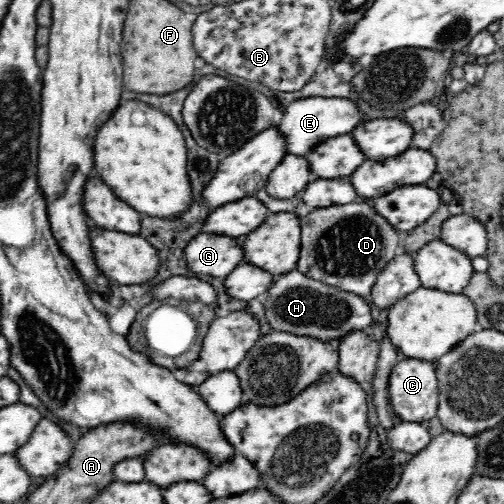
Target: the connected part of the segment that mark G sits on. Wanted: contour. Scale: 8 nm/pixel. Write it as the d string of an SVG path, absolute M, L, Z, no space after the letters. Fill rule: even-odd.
M196 234L182 252L186 267L200 279L225 278L242 263L239 238Z

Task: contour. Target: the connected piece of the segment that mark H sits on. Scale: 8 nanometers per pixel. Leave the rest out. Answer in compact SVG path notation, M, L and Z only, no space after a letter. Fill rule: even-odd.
M297 270L278 276L261 298L260 322L268 323L268 332L287 332L337 343L356 331L367 331L372 322L370 306L361 296L307 278Z

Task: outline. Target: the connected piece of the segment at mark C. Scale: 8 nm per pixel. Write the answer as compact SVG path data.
M405 358L392 366L388 376L388 405L397 421L425 424L437 416L438 379L436 379L435 362L420 361L416 358Z

